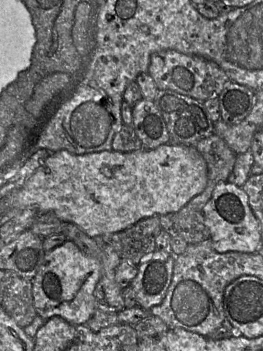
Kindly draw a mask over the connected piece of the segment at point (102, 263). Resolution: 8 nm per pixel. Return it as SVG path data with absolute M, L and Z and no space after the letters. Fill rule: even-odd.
M70 240L45 251L43 262L32 278L32 293L37 315L49 319L54 316L63 318L76 326L86 324L97 310L95 307L94 291L103 268L116 269L121 261L119 254L109 245L102 248L101 260L85 255Z

